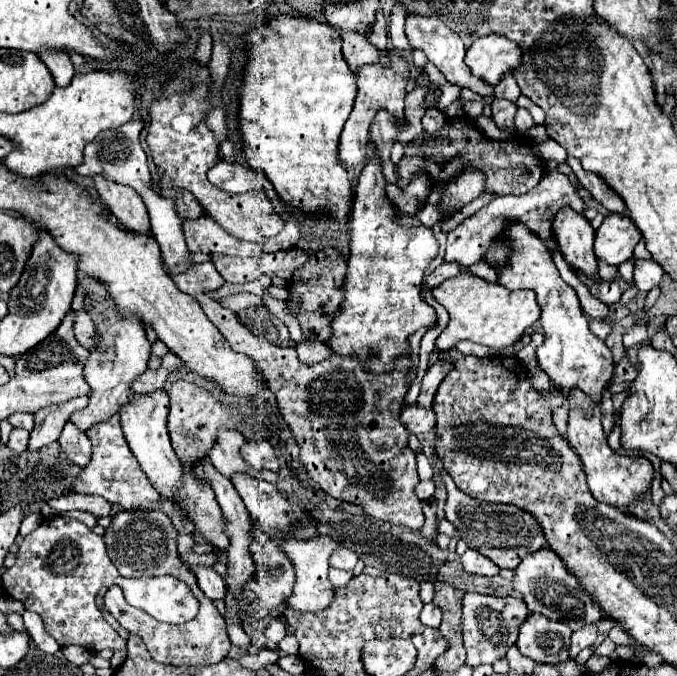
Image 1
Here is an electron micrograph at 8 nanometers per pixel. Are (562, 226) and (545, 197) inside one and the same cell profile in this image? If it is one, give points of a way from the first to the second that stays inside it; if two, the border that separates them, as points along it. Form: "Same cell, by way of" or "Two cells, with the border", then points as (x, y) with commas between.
Two cells, with the border (576, 272), (564, 262), (563, 256), (558, 250), (558, 245), (554, 238), (552, 238), (552, 220), (565, 207), (570, 207), (576, 212), (582, 212)

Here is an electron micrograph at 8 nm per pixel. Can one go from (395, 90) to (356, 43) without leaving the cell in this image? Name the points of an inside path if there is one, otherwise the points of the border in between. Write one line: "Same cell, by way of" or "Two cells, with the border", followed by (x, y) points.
Two cells, with the border (356, 74), (360, 72), (360, 70), (364, 68), (365, 65), (368, 64), (381, 64), (382, 68), (389, 68), (391, 62), (387, 56), (387, 53)

